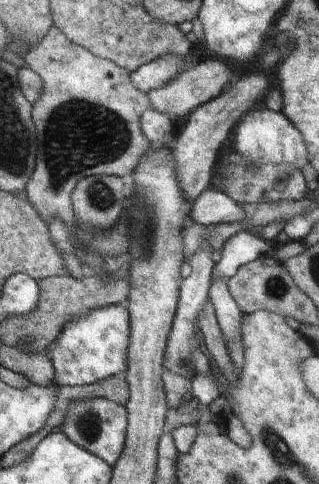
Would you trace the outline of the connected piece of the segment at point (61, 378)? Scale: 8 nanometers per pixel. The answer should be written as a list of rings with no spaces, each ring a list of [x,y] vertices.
[[[124,305],[98,307],[67,322],[56,341],[46,353],[55,370],[58,386],[86,386],[104,378],[123,375],[127,371],[127,352],[130,346],[130,316]]]

